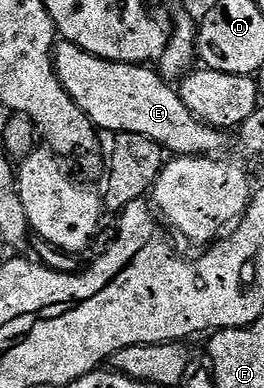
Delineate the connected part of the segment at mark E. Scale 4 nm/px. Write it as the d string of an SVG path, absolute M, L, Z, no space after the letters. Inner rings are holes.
M60 40L53 50L55 59L55 73L59 76L59 82L65 87L65 91L81 107L81 111L92 121L96 130L103 129L110 135L120 133L132 133L133 135L145 135L145 139L153 139L158 145L162 145L168 154L181 157L202 157L215 155L223 145L224 134L206 125L198 117L185 107L178 88L162 73L147 65L130 65L120 61L101 59L81 47L77 47L71 41Z

